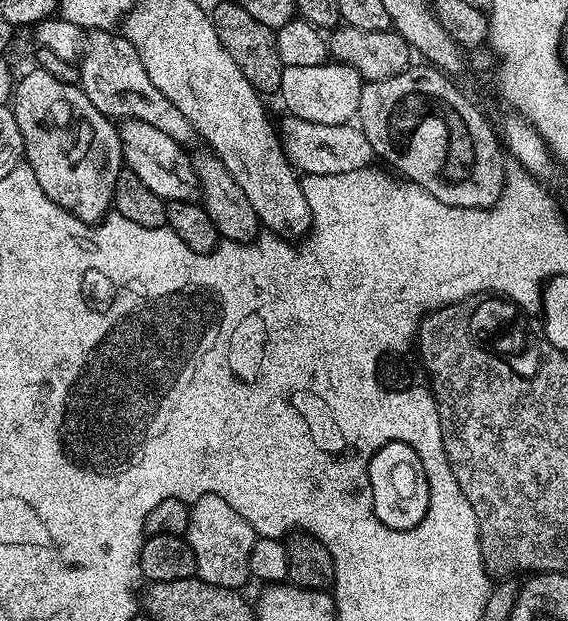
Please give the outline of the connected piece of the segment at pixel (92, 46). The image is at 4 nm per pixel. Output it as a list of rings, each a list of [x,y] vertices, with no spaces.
[[[114,31],[89,32],[86,51],[82,54],[76,75],[78,79],[82,78],[80,86],[82,92],[88,97],[88,101],[92,101],[92,105],[96,105],[96,109],[100,109],[102,115],[110,116],[111,120],[146,121],[148,125],[156,125],[160,133],[168,133],[168,137],[172,137],[177,143],[183,145],[189,144],[190,138],[195,138],[196,132],[194,126],[188,121],[188,117],[184,117],[184,113],[180,113],[180,109],[176,109],[176,105],[172,105],[172,101],[168,101],[168,97],[164,97],[164,93],[156,89],[156,85],[152,85],[152,77],[148,77],[148,69],[144,69],[144,61],[140,61],[140,53],[136,53],[136,49],[127,41],[125,34]]]

